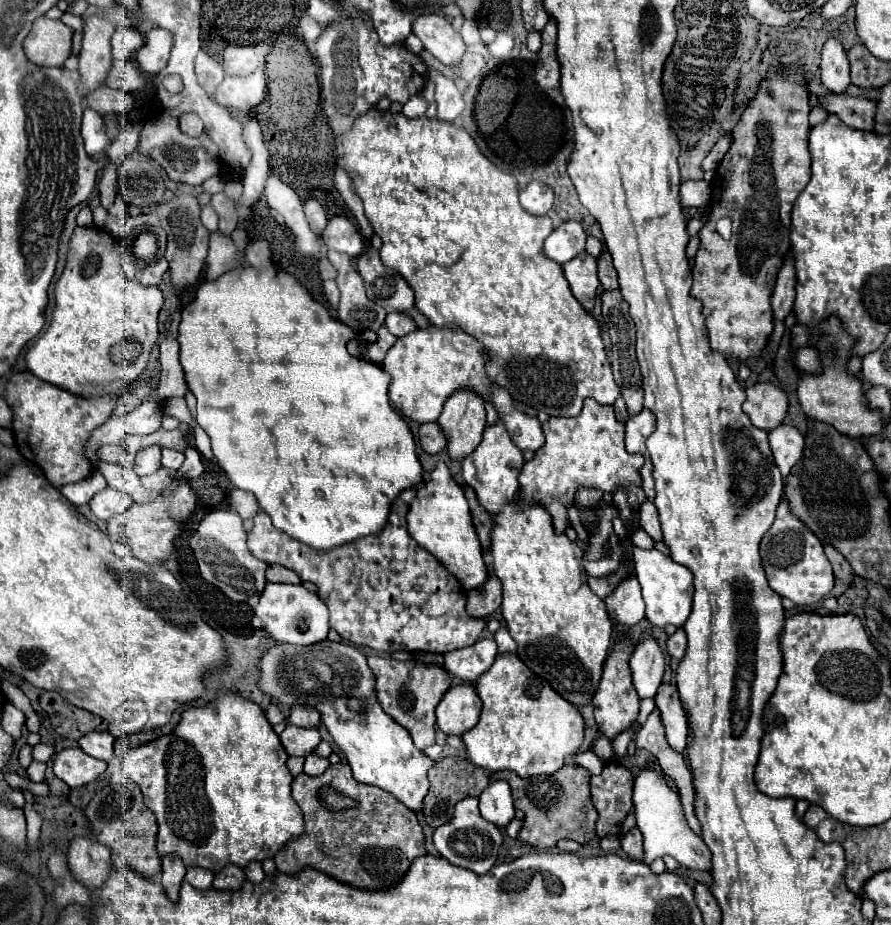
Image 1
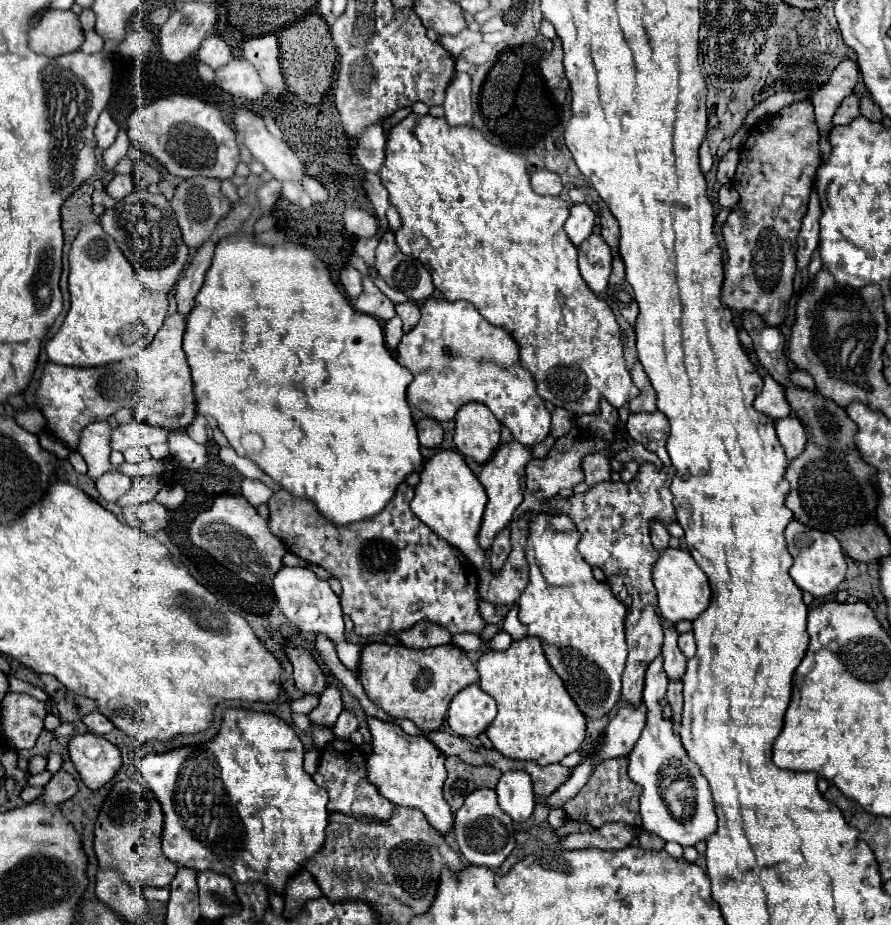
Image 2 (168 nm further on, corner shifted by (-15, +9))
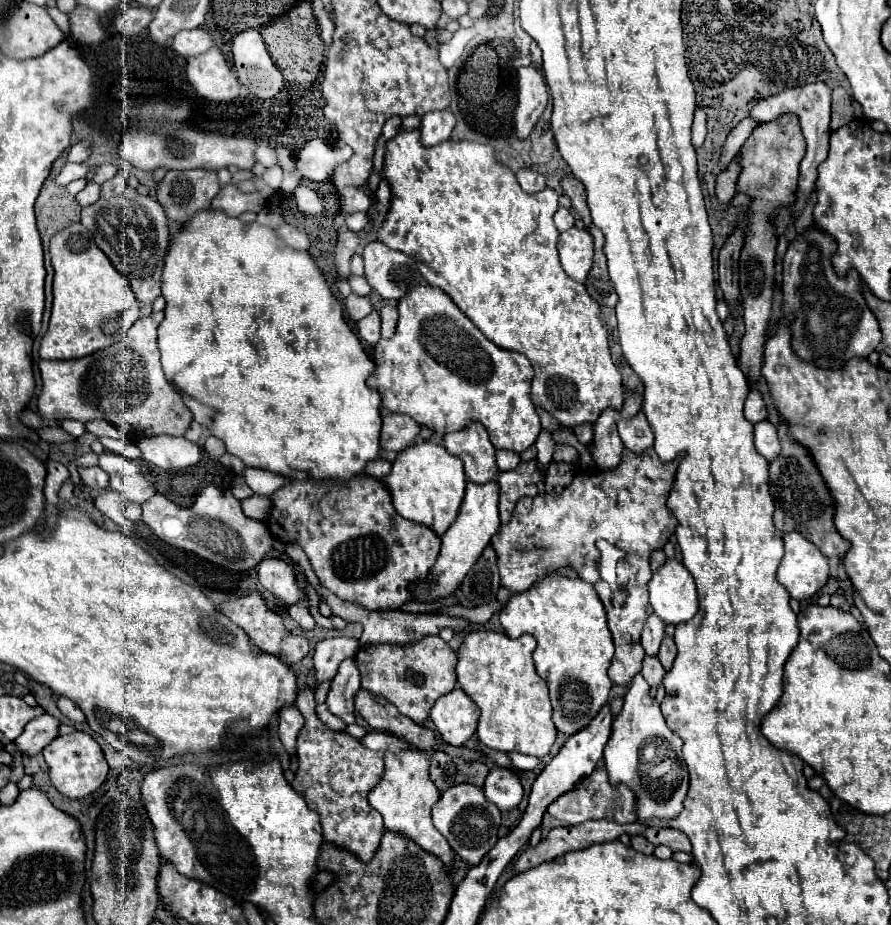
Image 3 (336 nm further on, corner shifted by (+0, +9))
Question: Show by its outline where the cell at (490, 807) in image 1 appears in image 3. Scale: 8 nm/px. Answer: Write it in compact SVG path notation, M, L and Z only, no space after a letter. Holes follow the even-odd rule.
M493 768L483 786L485 798L501 812L511 812L523 798L523 786L519 776L507 768Z

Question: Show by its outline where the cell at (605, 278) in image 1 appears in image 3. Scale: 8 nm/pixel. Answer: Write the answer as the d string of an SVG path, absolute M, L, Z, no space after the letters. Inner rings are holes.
M565 176L561 180L561 188L565 190L565 194L571 198L571 204L575 208L575 212L581 216L581 220L585 222L585 228L589 230L593 226L591 222L591 214L589 214L589 206L587 206L587 198L585 198L585 188L581 186L581 182L573 176Z

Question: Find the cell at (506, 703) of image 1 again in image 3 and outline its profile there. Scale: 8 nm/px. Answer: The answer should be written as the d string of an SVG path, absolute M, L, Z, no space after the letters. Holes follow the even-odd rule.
M469 632L459 648L457 680L467 696L481 708L477 736L485 746L543 758L557 740L557 728L551 720L553 708L549 690L531 660L533 650L535 638L529 634L513 640L499 632Z

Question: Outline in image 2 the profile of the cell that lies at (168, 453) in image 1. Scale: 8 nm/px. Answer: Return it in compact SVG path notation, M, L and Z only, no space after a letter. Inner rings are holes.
M170 432L168 448L170 454L188 470L202 470L208 462L206 446L194 442L186 432Z

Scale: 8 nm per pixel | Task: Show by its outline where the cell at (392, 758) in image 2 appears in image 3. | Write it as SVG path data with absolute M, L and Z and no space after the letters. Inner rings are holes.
M383 750L383 760L385 774L381 782L369 792L369 804L383 816L385 828L401 832L403 836L415 840L423 850L437 854L449 870L453 862L453 850L431 820L431 808L435 806L439 792L429 778L429 754L423 750L401 750L399 754Z

